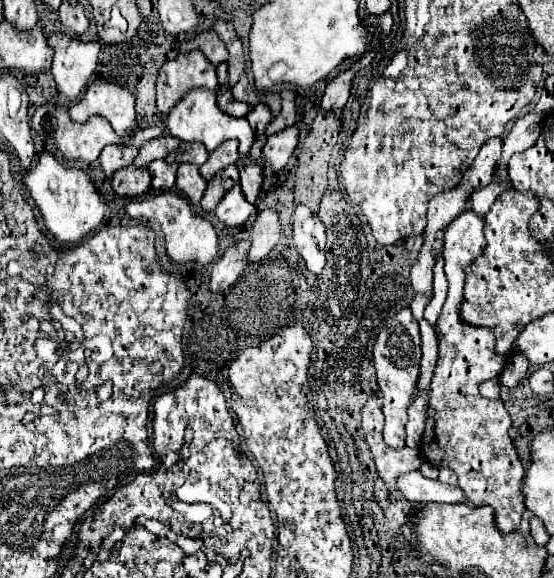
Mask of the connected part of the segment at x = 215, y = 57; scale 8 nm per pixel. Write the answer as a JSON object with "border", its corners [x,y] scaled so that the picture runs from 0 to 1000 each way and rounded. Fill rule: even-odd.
{"border":[[[384,52],[363,55],[352,66],[327,76],[327,93],[348,90],[348,87],[363,87],[370,93],[370,100],[388,114],[399,107],[410,107],[410,97],[413,97],[406,76],[395,69],[395,62],[388,62]]]}

